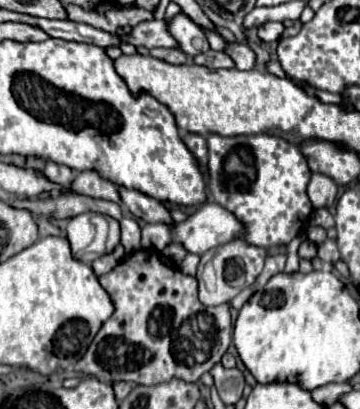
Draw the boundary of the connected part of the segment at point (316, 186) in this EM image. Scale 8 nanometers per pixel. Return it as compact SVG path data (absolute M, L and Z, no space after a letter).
M313 174L311 182L309 182L309 188L307 188L307 194L309 194L309 200L311 200L313 208L327 208L335 202L337 190L339 190L337 184L329 176Z

